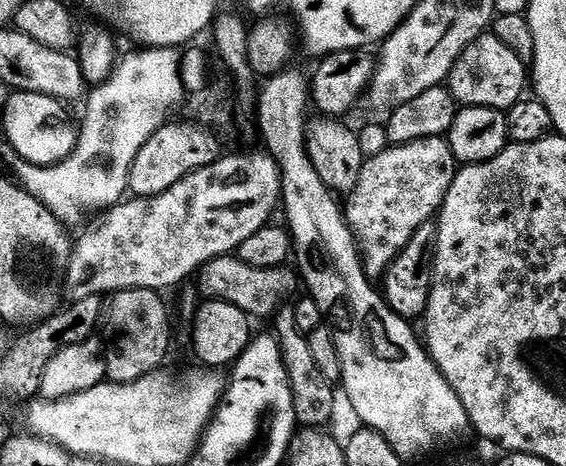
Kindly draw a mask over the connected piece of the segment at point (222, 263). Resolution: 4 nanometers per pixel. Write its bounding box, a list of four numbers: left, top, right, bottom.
[197,255,299,318]

